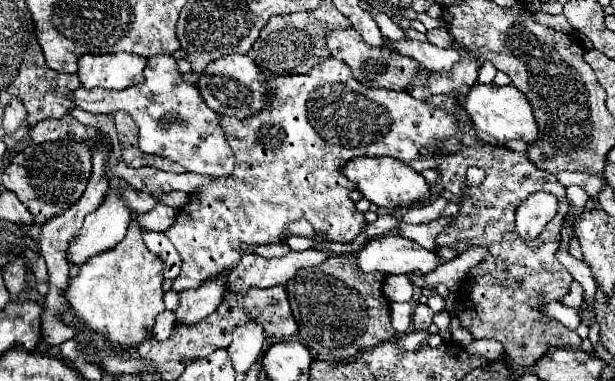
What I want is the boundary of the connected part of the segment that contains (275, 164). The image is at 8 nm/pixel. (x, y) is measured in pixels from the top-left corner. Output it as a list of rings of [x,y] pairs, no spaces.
[[[336,58],[324,60],[308,74],[268,78],[268,86],[272,100],[262,112],[244,120],[228,116],[220,118],[222,128],[228,130],[228,144],[236,154],[234,172],[190,194],[186,208],[180,208],[176,222],[166,230],[166,236],[182,258],[180,276],[172,284],[172,290],[176,292],[198,288],[210,278],[228,274],[238,266],[246,248],[282,242],[284,228],[302,218],[306,218],[316,232],[322,232],[328,242],[352,242],[368,222],[350,200],[354,184],[342,176],[342,166],[358,156],[390,156],[410,164],[422,156],[424,148],[436,146],[462,130],[456,114],[430,102],[416,100],[404,90],[390,92],[388,88],[364,86],[354,80],[350,68]]]

